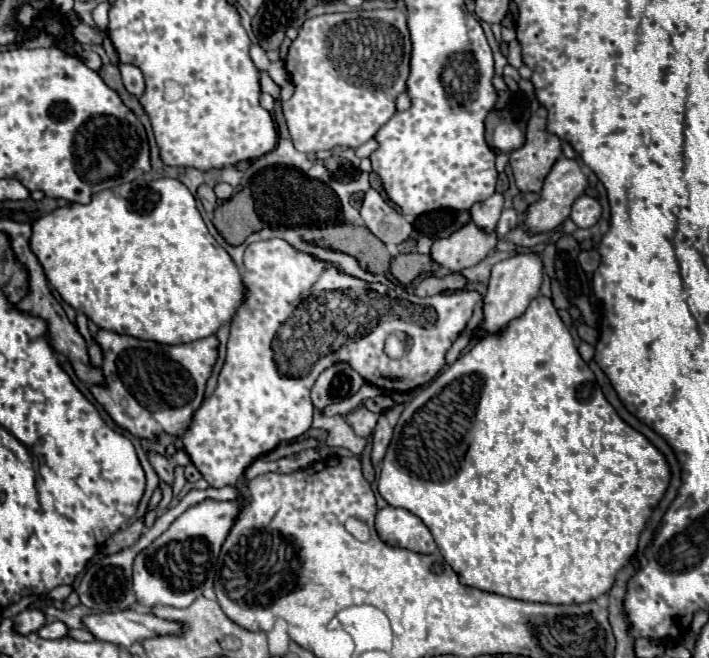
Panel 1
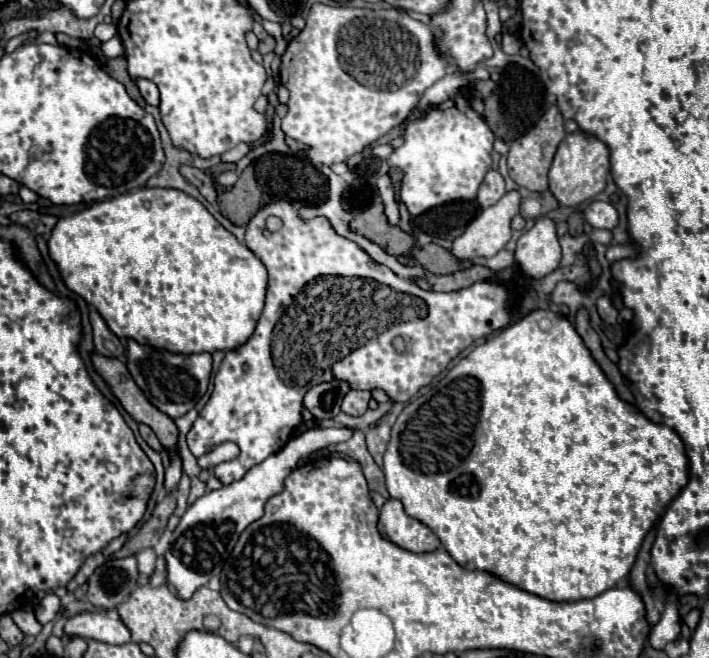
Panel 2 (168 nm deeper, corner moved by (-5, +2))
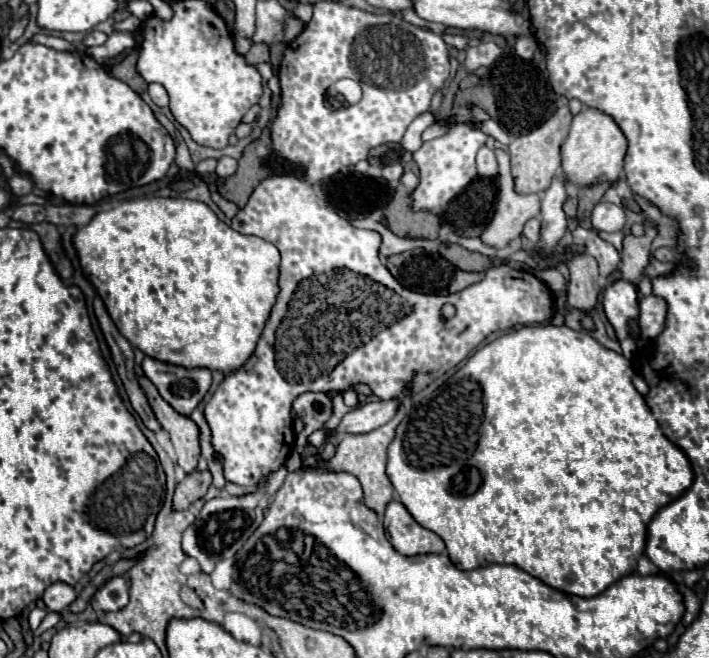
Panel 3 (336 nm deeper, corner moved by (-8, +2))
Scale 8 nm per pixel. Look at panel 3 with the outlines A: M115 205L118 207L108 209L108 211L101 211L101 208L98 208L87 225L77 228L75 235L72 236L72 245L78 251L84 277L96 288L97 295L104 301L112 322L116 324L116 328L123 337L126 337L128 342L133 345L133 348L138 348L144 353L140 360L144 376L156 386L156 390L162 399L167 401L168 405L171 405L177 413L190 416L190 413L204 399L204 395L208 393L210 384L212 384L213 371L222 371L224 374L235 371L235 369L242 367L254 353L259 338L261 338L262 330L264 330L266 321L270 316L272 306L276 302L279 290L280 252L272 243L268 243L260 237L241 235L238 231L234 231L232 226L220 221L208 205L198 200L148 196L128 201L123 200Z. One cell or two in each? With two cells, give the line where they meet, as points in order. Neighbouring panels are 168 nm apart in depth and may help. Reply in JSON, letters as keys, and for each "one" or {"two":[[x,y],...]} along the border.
{"A":{"two":[[144,355],[186,367],[205,367],[211,372]]}}

